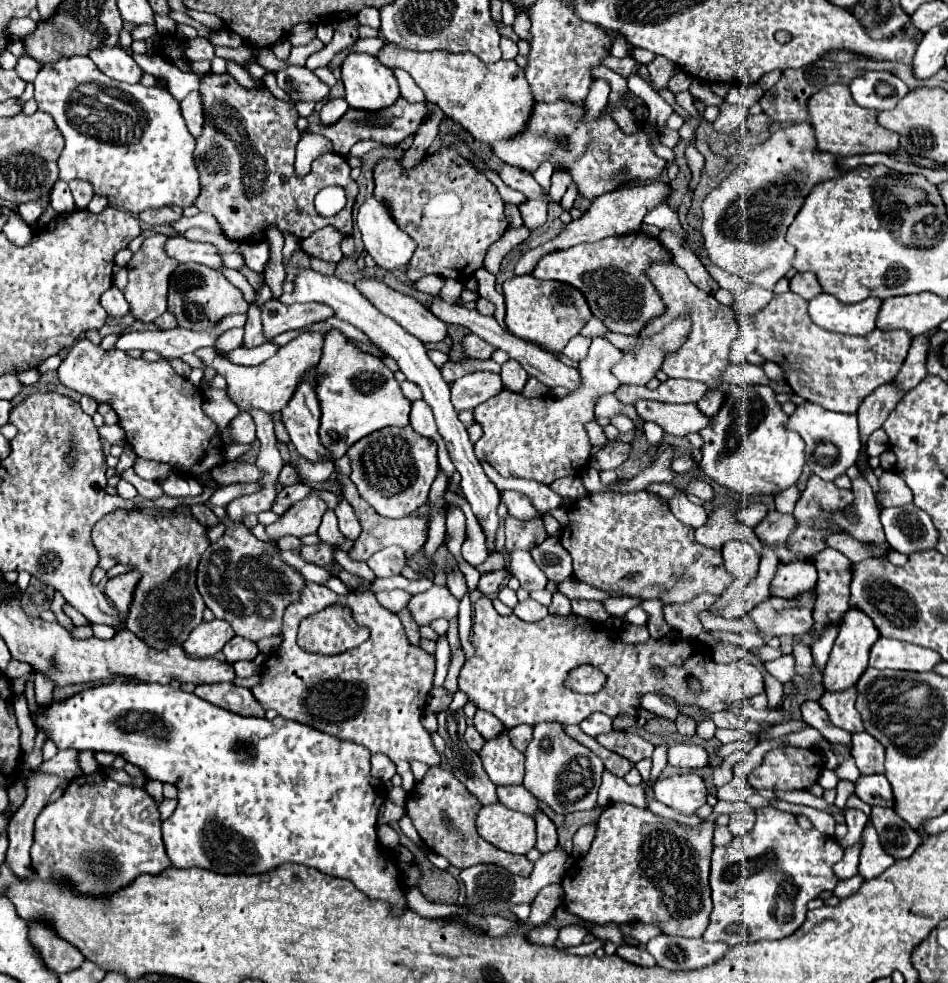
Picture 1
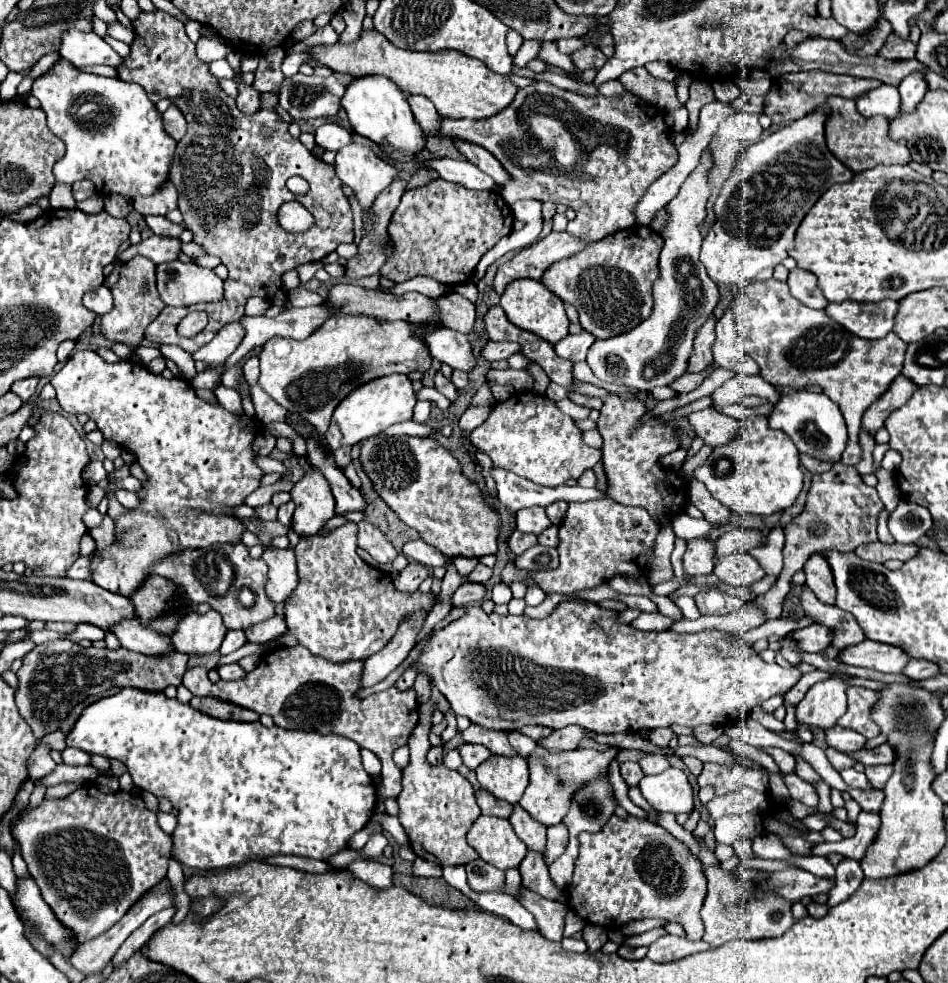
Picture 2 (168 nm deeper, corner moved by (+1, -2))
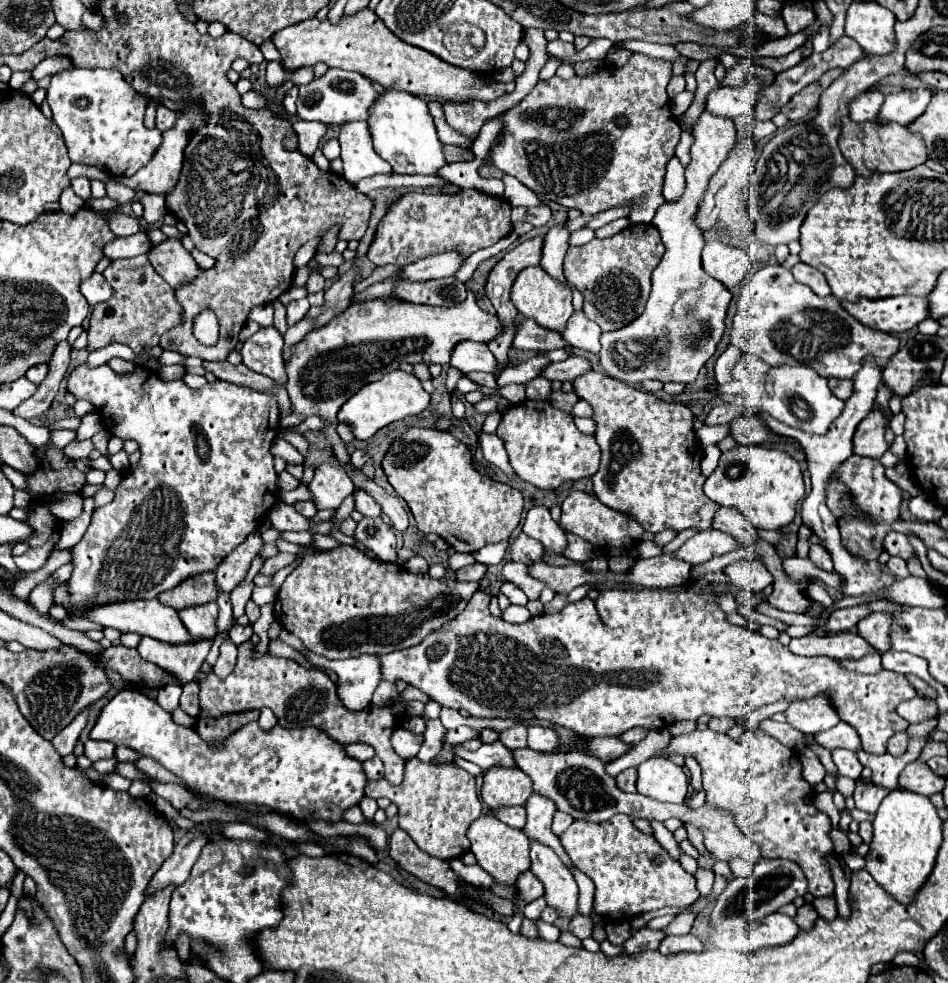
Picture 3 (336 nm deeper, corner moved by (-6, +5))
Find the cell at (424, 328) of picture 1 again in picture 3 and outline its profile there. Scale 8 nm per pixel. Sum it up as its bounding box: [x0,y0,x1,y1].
[452,341,516,375]

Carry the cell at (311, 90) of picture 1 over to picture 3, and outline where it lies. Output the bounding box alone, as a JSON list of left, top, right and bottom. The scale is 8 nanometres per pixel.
[298,69,378,125]

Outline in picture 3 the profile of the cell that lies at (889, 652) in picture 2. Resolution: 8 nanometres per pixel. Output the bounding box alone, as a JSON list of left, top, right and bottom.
[790,633,874,659]

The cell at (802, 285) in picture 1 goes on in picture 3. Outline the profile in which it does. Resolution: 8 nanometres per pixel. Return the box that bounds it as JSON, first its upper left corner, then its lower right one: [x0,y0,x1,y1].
[792,263,830,297]

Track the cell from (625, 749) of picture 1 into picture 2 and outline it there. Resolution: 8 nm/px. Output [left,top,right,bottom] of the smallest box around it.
[621,762,643,786]

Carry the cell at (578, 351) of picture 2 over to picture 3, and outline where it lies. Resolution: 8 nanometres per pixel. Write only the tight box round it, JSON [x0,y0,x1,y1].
[562,311,600,353]

